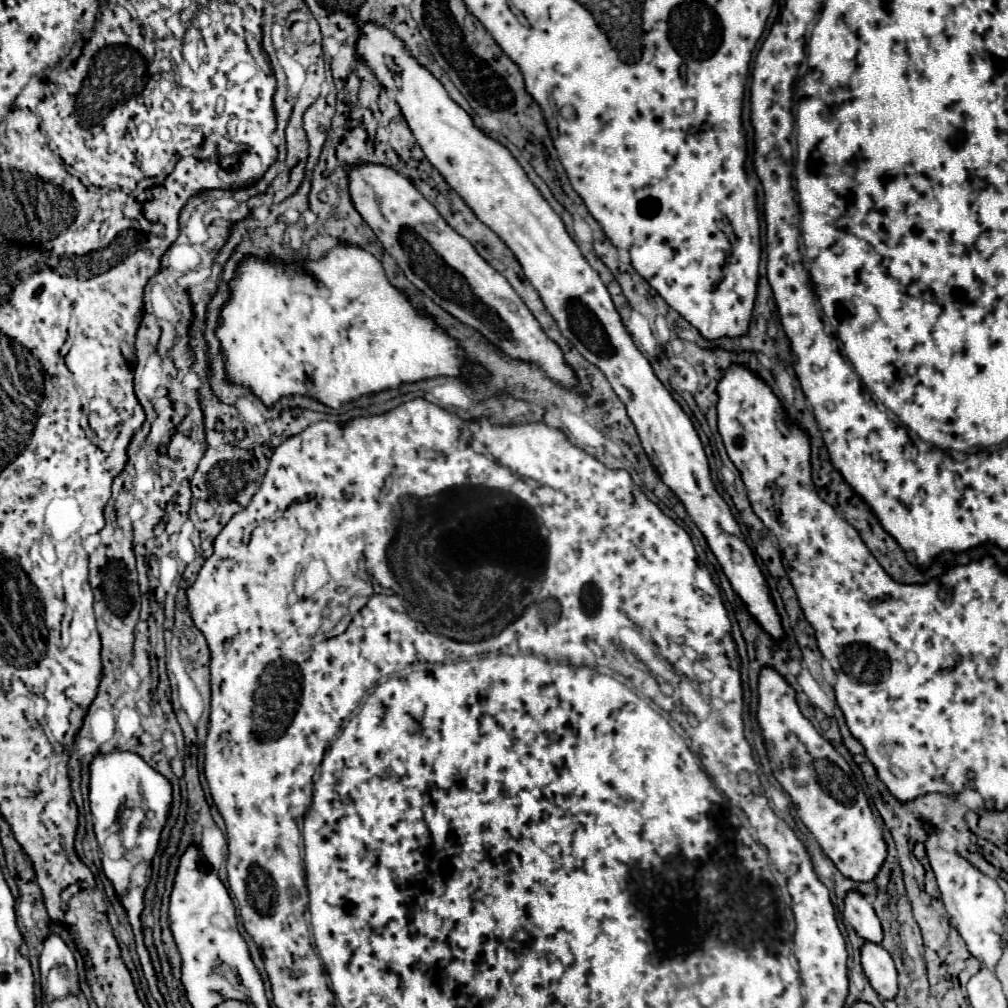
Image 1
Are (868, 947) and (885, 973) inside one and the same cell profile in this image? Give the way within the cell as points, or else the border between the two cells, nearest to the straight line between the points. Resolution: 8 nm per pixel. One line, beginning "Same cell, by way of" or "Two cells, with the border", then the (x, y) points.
Same cell, by way of (883, 973)

